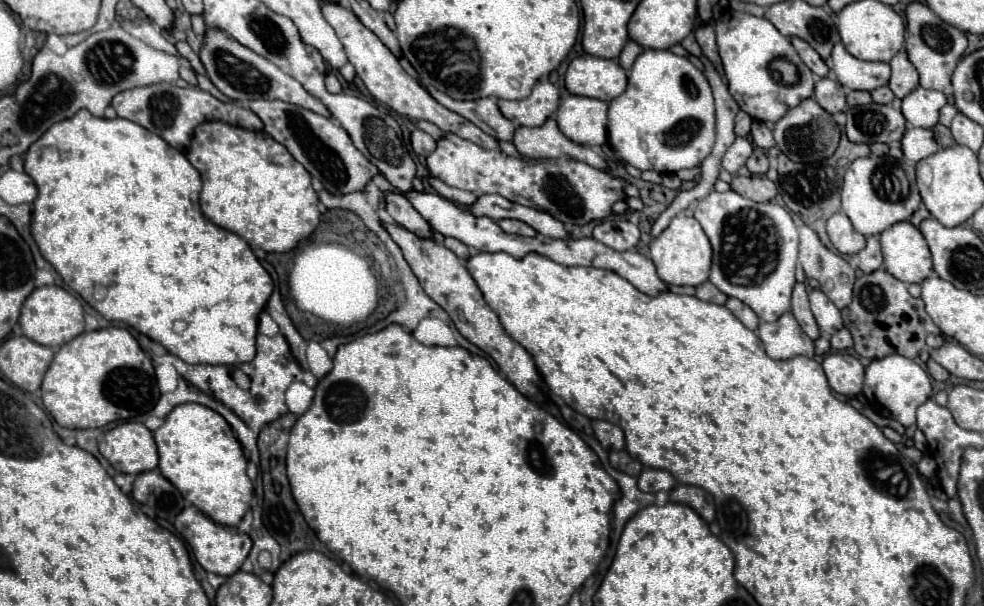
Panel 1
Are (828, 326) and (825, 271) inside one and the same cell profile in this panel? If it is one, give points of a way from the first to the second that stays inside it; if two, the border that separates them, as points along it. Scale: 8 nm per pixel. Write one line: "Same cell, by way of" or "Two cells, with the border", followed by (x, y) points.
Two cells, with the border (819, 289), (822, 290), (822, 292), (824, 292), (824, 294), (841, 311)

